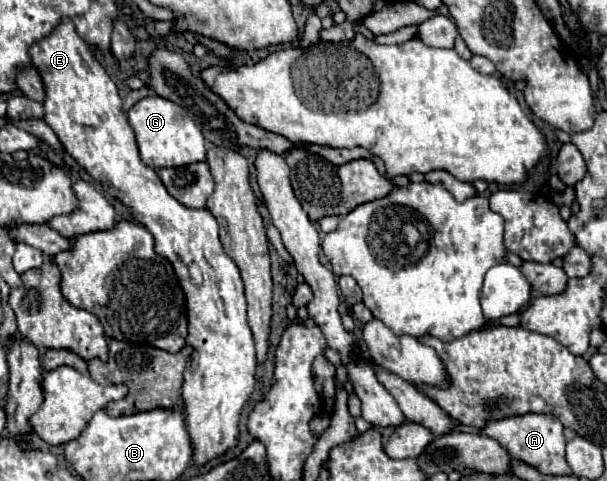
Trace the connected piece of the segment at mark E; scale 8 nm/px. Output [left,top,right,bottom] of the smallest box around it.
[30,17,256,465]

